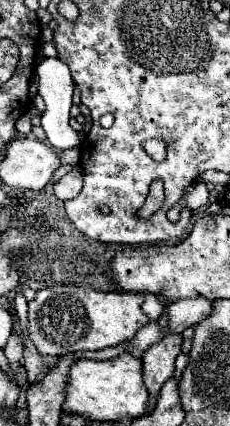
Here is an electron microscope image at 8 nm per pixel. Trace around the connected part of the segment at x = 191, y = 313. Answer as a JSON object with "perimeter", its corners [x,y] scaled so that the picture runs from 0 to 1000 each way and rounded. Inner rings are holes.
{"perimeter":[[[813,700],[813,704],[770,704],[743,709],[735,718],[735,751],[743,751],[743,775],[752,779],[796,779],[822,765],[848,765],[865,756],[883,756],[883,746],[900,746],[917,737],[926,723],[917,700]]]}

